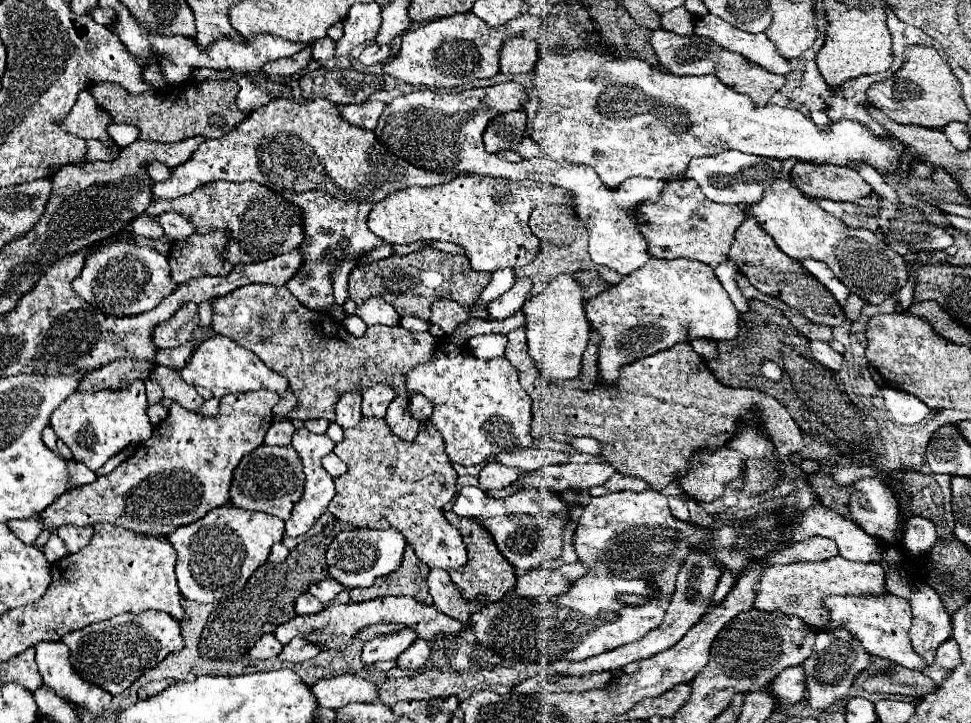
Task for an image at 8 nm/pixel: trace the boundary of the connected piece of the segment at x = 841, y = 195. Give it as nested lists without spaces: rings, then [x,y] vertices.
[[[796,162],[790,182],[808,198],[828,198],[834,202],[852,202],[872,194],[872,186],[854,168],[812,168],[812,164]]]

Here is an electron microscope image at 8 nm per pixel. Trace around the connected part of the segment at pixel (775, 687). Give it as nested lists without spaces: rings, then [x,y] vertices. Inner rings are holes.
[[[802,666],[786,668],[770,684],[770,692],[774,692],[776,700],[788,704],[800,702],[804,698],[804,690],[806,690],[806,672]]]

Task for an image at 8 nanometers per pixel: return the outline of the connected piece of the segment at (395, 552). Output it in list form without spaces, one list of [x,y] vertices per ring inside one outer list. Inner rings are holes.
[[[352,528],[340,532],[326,552],[330,566],[330,576],[346,588],[368,588],[376,578],[390,574],[402,564],[406,540],[398,530],[372,530],[372,528]]]

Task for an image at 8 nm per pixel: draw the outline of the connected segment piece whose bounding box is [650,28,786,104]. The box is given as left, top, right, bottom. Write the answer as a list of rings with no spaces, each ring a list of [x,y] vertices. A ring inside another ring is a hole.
[[[656,28],[652,32],[650,44],[654,48],[658,62],[664,68],[668,68],[672,74],[678,74],[678,76],[712,74],[712,76],[720,78],[724,84],[728,84],[730,88],[738,88],[738,92],[748,94],[756,104],[766,104],[786,84],[786,76],[770,74],[764,68],[760,68],[758,64],[750,64],[748,58],[744,58],[736,52],[730,52],[730,50],[722,48],[720,44],[716,44],[714,40],[704,38],[704,36],[678,36],[664,28]]]

